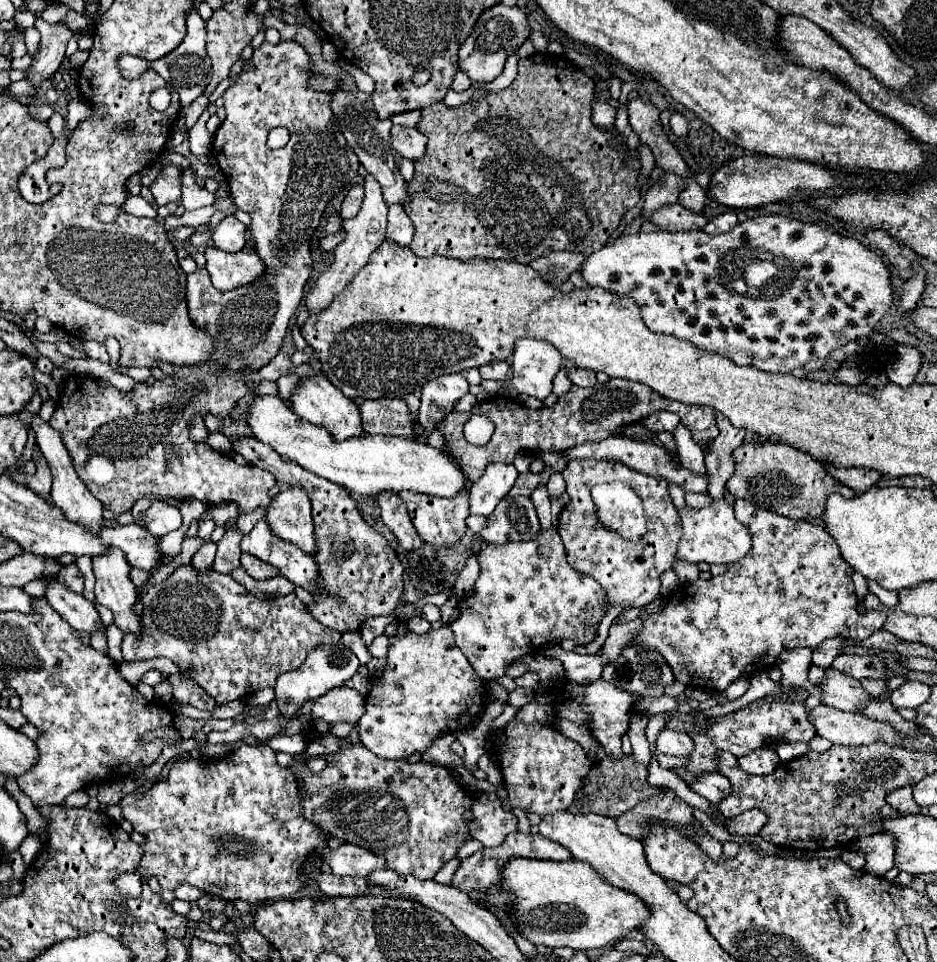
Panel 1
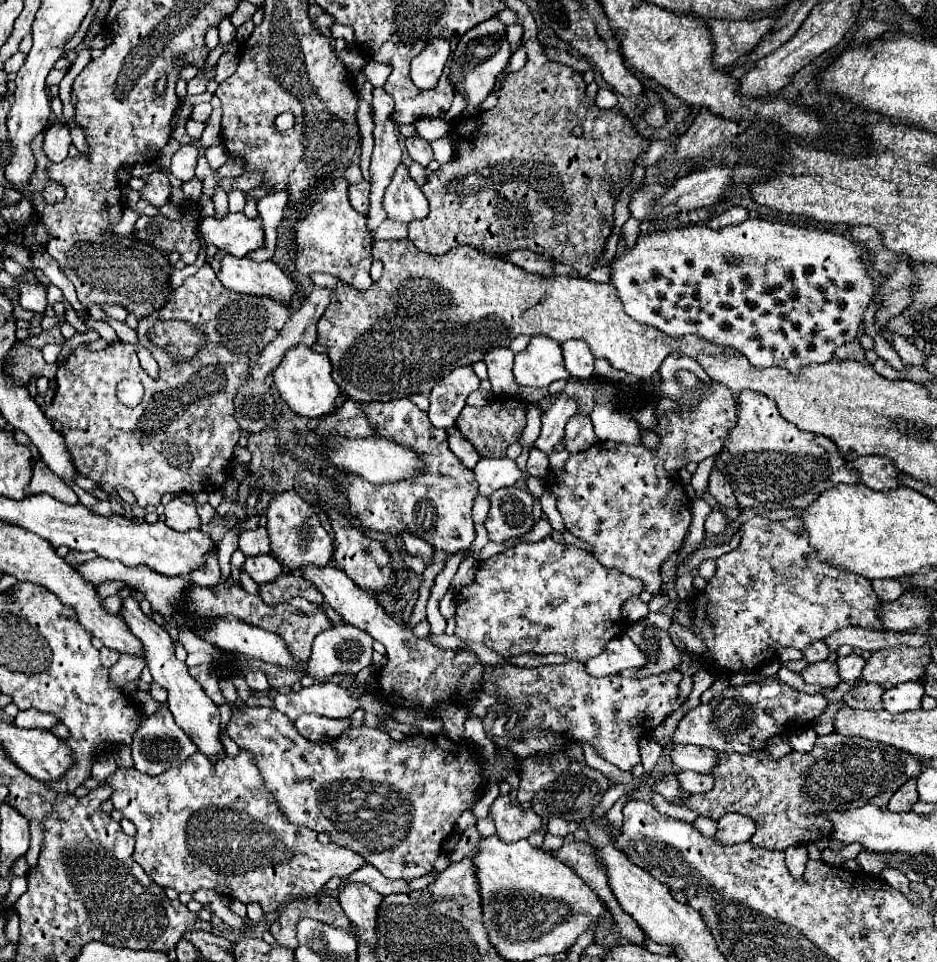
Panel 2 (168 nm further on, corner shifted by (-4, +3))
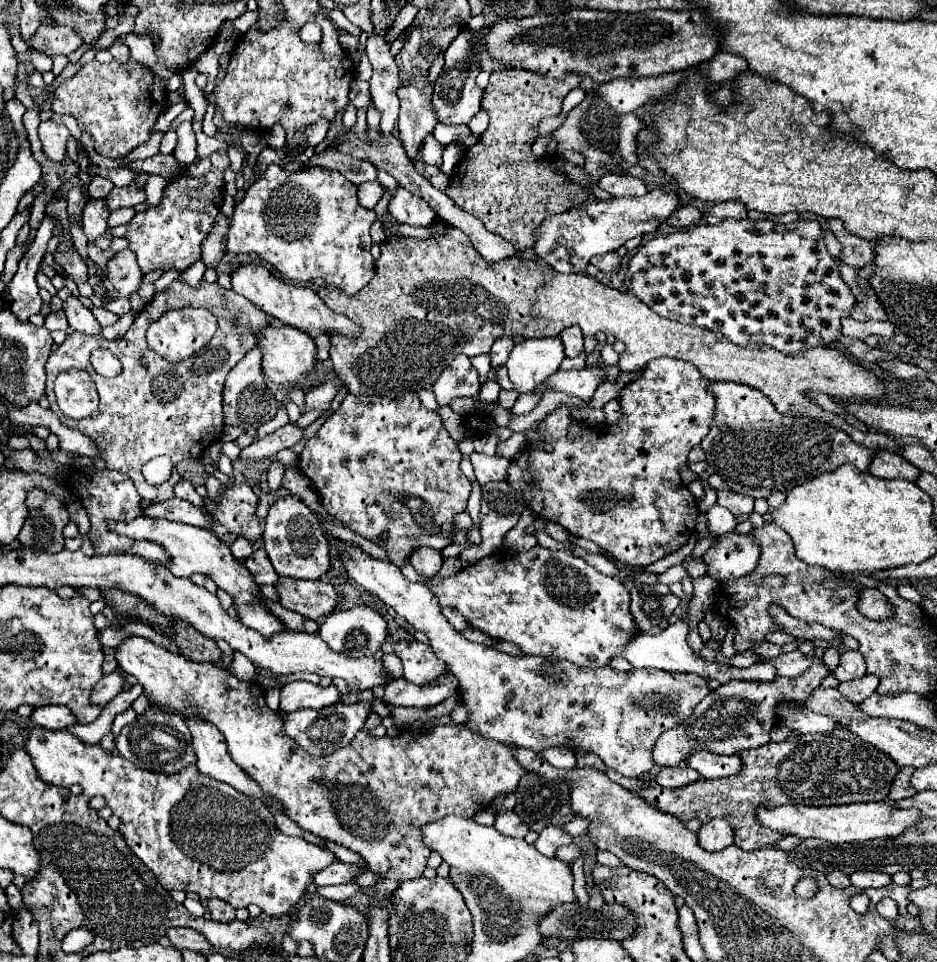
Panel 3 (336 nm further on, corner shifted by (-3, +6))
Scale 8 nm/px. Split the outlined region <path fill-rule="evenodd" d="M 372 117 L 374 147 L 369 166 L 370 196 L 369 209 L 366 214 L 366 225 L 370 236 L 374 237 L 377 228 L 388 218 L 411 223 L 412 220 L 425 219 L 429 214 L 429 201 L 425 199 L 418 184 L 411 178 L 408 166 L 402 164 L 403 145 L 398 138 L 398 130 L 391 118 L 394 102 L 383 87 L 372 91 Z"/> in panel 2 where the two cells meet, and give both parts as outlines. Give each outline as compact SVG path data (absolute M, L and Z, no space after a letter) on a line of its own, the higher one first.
M375 87L372 91L372 117L373 117L373 137L374 137L374 147L371 156L371 162L369 166L370 174L370 196L369 196L369 209L366 214L366 225L370 236L374 237L377 228L381 223L387 220L387 212L383 208L383 197L387 186L391 183L391 177L402 163L401 155L403 150L403 145L401 140L398 138L398 130L395 127L395 123L391 118L393 112L394 102L393 99L389 97L389 94L385 92L383 87Z
M399 164L391 177L391 183L384 192L383 208L388 218L406 223L425 219L429 214L429 201L411 178L408 166L405 164Z

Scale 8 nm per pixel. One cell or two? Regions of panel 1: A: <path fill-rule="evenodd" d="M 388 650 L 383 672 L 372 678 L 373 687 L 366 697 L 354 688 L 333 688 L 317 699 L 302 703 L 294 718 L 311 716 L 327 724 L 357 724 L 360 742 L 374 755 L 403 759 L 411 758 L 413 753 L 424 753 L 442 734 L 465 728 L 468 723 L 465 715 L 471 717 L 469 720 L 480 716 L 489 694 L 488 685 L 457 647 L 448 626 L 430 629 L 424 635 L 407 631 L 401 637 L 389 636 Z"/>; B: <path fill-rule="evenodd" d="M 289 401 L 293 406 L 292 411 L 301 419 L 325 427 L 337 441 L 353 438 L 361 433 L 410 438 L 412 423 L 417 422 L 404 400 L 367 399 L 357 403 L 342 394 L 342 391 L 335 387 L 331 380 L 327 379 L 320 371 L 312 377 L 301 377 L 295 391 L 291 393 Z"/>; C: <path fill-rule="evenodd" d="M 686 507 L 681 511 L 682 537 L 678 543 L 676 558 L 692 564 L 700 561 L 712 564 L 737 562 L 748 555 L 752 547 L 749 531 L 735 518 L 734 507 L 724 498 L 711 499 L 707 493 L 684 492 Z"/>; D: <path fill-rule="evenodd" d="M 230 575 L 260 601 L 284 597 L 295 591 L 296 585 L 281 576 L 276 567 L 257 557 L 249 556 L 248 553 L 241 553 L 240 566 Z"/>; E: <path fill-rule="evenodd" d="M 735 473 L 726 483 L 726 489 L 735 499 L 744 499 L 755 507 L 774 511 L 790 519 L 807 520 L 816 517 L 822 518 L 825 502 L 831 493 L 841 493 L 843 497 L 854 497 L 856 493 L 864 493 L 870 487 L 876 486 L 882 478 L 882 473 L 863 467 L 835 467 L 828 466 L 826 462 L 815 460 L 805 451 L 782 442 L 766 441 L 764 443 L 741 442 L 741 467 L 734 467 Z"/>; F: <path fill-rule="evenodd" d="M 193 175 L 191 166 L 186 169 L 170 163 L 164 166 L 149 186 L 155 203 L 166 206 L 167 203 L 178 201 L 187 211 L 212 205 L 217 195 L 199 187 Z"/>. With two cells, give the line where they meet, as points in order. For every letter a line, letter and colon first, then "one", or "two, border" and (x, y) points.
A: two, border (366, 697), (364, 713), (357, 723)
B: two, border (358, 403), (357, 410), (360, 415), (360, 426), (364, 432)
C: two, border (713, 500), (707, 506), (699, 508), (691, 505), (687, 506)
D: two, border (239, 566), (258, 580), (280, 574)
E: two, border (827, 465), (826, 469), (835, 478), (856, 492)
F: two, border (180, 168), (178, 176), (181, 191), (180, 201)

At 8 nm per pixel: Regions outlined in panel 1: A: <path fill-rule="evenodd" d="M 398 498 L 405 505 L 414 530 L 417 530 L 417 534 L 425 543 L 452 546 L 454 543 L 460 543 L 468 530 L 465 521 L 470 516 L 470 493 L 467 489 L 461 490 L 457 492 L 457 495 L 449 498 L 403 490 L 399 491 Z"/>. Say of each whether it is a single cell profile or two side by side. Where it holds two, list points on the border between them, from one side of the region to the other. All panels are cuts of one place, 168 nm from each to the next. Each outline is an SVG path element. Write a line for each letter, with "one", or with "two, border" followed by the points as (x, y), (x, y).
A: one

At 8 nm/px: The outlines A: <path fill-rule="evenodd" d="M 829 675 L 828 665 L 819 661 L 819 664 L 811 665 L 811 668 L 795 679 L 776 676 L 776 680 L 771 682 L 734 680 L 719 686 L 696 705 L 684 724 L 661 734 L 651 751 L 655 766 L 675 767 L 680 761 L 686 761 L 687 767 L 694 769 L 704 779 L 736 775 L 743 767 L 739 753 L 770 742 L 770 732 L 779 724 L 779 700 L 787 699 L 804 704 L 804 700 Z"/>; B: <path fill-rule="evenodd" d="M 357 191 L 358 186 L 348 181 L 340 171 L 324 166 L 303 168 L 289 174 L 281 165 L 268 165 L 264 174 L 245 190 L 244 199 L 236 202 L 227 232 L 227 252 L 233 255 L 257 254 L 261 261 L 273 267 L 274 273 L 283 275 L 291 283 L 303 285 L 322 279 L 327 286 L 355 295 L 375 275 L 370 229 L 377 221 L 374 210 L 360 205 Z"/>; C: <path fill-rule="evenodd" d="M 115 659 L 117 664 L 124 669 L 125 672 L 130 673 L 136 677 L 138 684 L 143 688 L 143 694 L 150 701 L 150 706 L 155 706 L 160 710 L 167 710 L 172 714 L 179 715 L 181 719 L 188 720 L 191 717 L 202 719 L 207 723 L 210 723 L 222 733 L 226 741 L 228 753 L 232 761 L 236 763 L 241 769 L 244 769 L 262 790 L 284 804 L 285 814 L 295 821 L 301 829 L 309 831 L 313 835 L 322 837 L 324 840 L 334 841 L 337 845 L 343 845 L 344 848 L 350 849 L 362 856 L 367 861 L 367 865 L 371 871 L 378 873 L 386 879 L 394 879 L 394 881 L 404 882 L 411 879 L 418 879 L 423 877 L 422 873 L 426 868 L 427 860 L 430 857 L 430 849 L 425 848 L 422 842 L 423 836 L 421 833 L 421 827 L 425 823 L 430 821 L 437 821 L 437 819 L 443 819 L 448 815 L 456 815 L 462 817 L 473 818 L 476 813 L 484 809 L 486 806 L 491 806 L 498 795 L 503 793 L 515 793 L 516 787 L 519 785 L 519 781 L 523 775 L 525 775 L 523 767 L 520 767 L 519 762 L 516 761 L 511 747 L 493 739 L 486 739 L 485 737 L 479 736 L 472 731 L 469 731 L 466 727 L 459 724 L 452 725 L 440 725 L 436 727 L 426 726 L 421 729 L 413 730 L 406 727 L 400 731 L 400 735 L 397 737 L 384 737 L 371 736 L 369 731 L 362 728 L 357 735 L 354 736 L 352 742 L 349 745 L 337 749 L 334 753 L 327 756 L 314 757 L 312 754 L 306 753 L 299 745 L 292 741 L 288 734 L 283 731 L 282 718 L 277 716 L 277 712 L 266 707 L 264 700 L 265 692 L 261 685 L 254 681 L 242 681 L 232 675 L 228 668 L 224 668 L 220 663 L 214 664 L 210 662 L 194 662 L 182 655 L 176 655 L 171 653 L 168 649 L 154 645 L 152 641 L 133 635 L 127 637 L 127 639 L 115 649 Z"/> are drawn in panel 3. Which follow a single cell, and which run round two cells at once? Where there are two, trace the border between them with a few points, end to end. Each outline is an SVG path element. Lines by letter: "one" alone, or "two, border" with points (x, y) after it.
A: two, border (738, 754), (719, 754), (709, 750), (697, 750), (692, 752), (685, 760)
B: one
C: one

